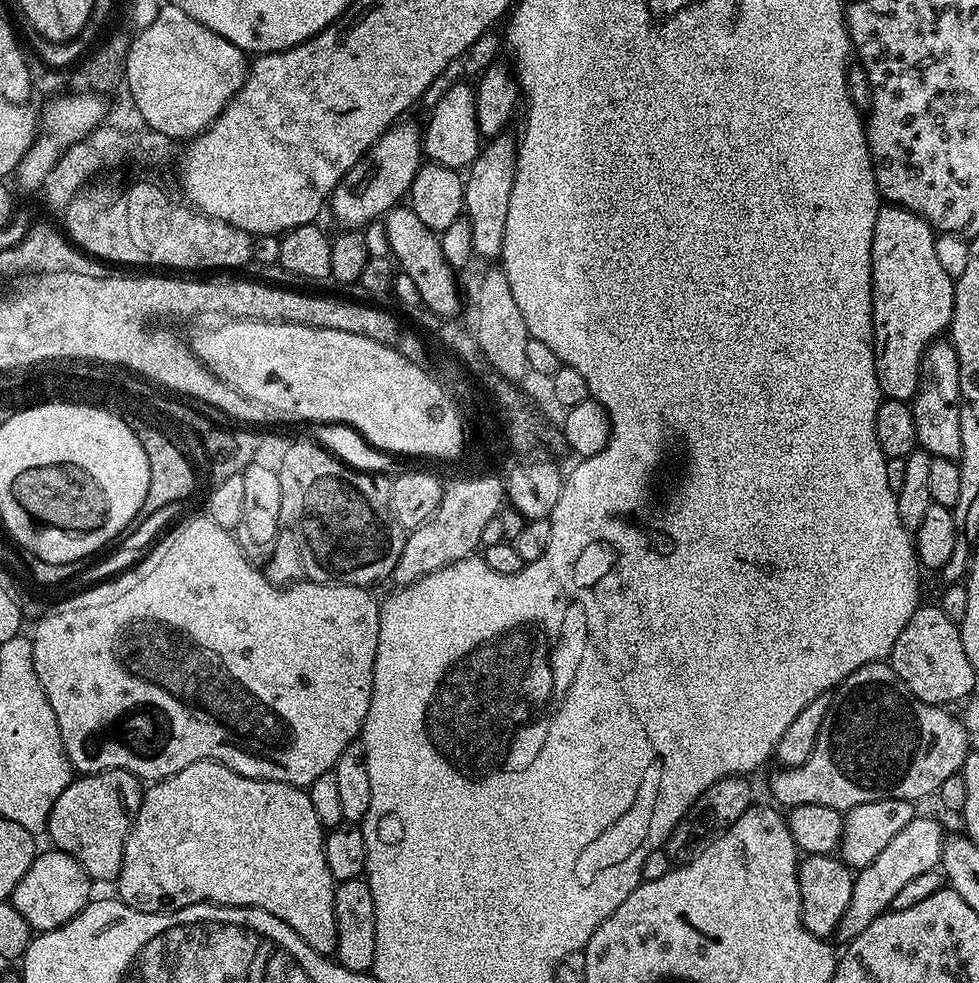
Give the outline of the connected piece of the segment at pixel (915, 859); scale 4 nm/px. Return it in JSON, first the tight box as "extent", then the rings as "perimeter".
{"extent":[838,814,946,942],"perimeter":[[[924,814],[916,815],[906,826],[906,830],[901,830],[897,836],[870,862],[870,866],[859,869],[854,876],[854,890],[850,894],[850,906],[842,918],[838,929],[839,939],[847,942],[860,936],[874,918],[878,918],[884,912],[889,911],[902,886],[910,882],[910,878],[918,878],[918,874],[926,874],[933,871],[940,863],[940,855],[944,849],[946,831],[936,820]]]}

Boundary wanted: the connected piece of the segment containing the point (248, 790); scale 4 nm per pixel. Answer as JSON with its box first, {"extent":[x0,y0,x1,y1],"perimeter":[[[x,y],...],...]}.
{"extent":[118,760,337,957],"perimeter":[[[215,760],[194,762],[194,766],[186,766],[186,770],[178,770],[178,774],[167,776],[165,780],[157,780],[147,785],[146,791],[140,797],[140,809],[136,819],[132,821],[132,829],[128,832],[128,841],[124,843],[124,865],[120,871],[118,881],[118,899],[126,906],[137,908],[140,912],[156,912],[156,904],[160,900],[168,900],[168,904],[181,904],[182,907],[195,904],[222,904],[226,908],[257,908],[266,910],[266,914],[274,914],[298,938],[319,952],[321,956],[331,957],[336,951],[336,919],[334,918],[334,894],[337,881],[332,879],[330,866],[326,866],[324,853],[324,838],[326,829],[320,823],[318,814],[314,814],[314,802],[310,802],[307,791],[296,788],[292,784],[283,784],[273,780],[255,780],[246,778],[225,764],[218,764]]]}

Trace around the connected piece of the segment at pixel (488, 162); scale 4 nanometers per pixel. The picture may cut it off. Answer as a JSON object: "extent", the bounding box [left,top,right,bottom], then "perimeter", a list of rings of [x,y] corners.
{"extent":[464,134,518,261],"perimeter":[[[503,134],[489,139],[481,147],[475,162],[469,164],[464,176],[464,210],[472,231],[475,255],[495,261],[504,245],[506,214],[510,211],[510,190],[514,190],[518,140],[515,135]]]}

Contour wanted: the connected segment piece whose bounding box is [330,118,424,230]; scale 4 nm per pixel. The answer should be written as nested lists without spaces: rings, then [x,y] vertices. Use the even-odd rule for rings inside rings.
[[[401,119],[387,128],[332,192],[330,212],[332,208],[332,216],[341,224],[341,229],[360,230],[379,221],[391,208],[397,207],[412,189],[416,171],[422,163],[424,142],[421,125],[408,119]]]

